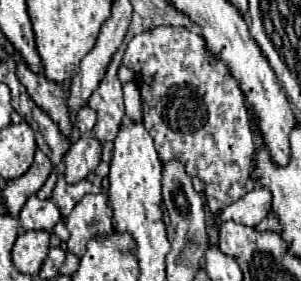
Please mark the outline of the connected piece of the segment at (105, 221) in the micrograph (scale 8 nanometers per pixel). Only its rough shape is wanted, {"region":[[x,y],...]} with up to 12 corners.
{"region":[[106,192],[84,196],[66,218],[68,252],[112,234]]}

